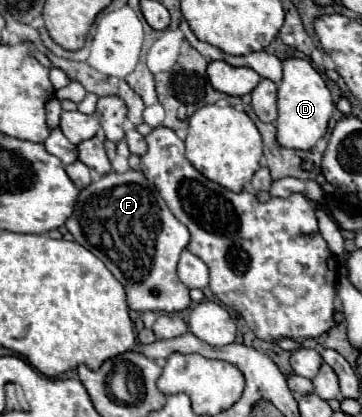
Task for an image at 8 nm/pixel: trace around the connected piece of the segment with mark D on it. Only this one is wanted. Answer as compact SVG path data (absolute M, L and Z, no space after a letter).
M285 58L283 62L283 80L279 84L277 94L277 140L281 146L287 148L313 148L319 138L325 136L327 124L331 118L331 112L335 108L335 102L331 98L331 92L323 80L323 76L313 68L313 64L305 58Z

